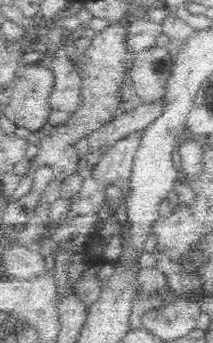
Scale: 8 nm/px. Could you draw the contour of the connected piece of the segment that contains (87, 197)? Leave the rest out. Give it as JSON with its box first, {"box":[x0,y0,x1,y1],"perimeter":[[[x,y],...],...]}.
{"box":[65,132,140,226],"perimeter":[[[140,132],[133,133],[125,139],[119,140],[113,147],[104,151],[97,160],[97,163],[89,169],[89,175],[82,178],[82,184],[77,193],[74,193],[69,198],[69,207],[67,207],[67,215],[65,220],[75,219],[81,215],[101,214],[104,210],[104,195],[109,185],[119,185],[123,188],[123,201],[119,207],[118,223],[124,226],[126,222],[126,213],[124,213],[124,197],[128,194],[129,176],[131,175],[131,166],[133,165],[133,158],[138,146],[138,137]]]}

